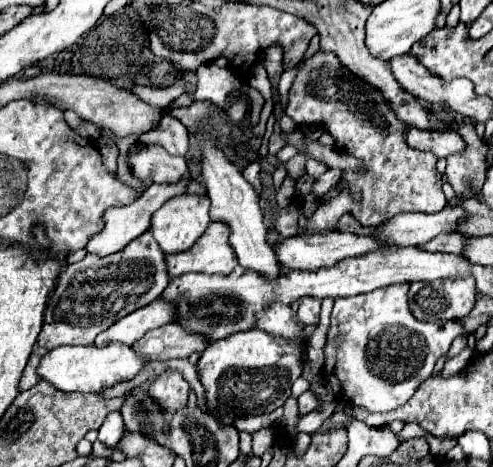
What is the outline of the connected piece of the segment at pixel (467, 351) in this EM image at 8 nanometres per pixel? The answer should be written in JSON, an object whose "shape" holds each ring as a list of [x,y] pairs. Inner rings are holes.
{"shape":[[[464,348],[460,354],[456,354],[454,358],[450,358],[450,360],[446,362],[444,370],[442,370],[442,376],[452,376],[454,372],[460,372],[460,370],[468,364],[468,360],[472,358],[472,354],[474,354],[472,348]]]}

